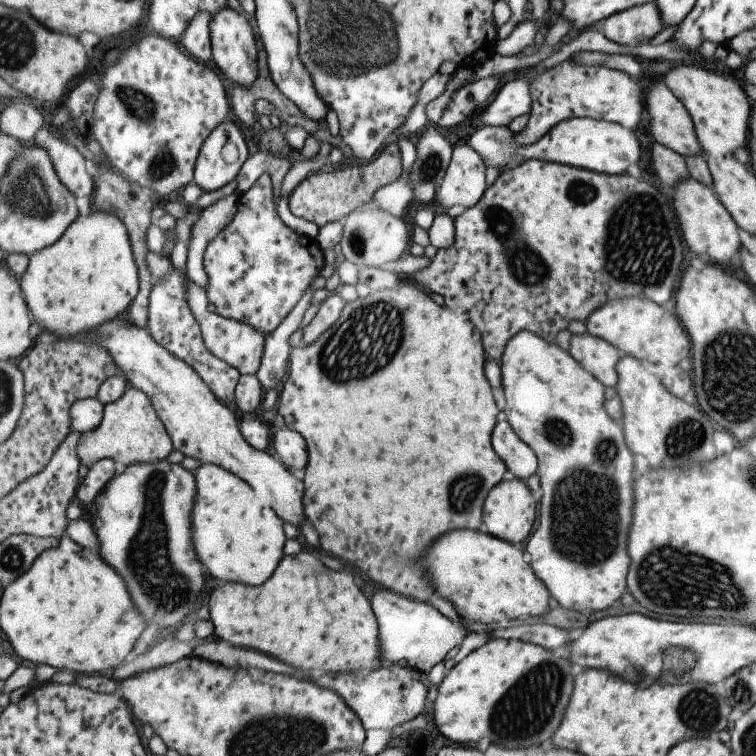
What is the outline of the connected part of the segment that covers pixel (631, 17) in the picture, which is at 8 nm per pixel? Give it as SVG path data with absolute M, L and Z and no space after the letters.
M657 1L646 2L603 20L604 35L621 47L649 44L664 28Z

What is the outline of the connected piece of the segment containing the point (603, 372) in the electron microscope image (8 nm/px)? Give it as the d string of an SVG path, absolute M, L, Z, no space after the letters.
M575 334L570 339L570 354L591 372L597 380L606 387L617 387L619 384L619 360L621 360L618 348L593 334Z

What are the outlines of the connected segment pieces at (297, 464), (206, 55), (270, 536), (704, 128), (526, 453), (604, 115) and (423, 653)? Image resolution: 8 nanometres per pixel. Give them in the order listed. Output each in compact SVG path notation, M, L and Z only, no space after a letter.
M288 427L273 430L271 451L291 470L303 470L309 460L305 438Z
M203 9L199 12L199 16L195 16L195 20L191 20L187 32L180 41L180 45L193 58L199 62L207 62L212 60L212 33L211 22L214 14Z
M205 463L205 466L199 466L194 474L197 482L197 498L193 508L193 546L199 544L199 556L203 556L203 564L207 564L207 570L209 574L213 574L215 583L221 584L219 580L231 580L231 582L235 580L243 584L267 582L275 574L279 562L285 556L288 537L284 521L269 504L258 497L255 490L243 478L233 472L227 472L225 468L212 463Z
M683 63L672 67L662 80L690 113L699 146L705 153L734 155L735 148L742 146L746 149L749 108L752 102L731 74L724 76L692 63Z
M506 420L495 426L495 450L507 464L507 470L515 478L525 480L538 474L539 458L534 449L515 433Z
M563 61L539 74L531 74L533 67L524 73L531 82L533 108L527 127L521 133L515 133L515 142L523 146L536 144L557 124L571 118L590 117L598 120L621 124L634 130L639 128L643 118L645 89L641 88L629 74L609 69L605 64L574 64Z
M377 588L377 592L371 598L371 604L375 608L381 626L379 642L381 642L381 656L383 656L381 660L384 665L407 662L426 675L435 668L436 664L445 660L445 656L451 650L465 646L465 638L469 636L466 622L462 618L457 622L451 622L431 604L407 598L387 588L385 590Z

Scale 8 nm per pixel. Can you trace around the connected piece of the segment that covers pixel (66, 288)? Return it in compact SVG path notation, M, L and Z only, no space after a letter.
M94 208L88 216L79 216L75 224L63 234L63 238L31 255L29 270L21 279L25 300L29 302L33 310L33 318L37 318L37 324L43 332L51 332L53 336L59 336L63 341L79 340L93 332L95 328L103 326L105 322L111 322L115 318L126 315L140 292L140 279L138 262L135 261L134 246L130 240L130 232L126 225L115 214L109 214L106 210L97 211Z

